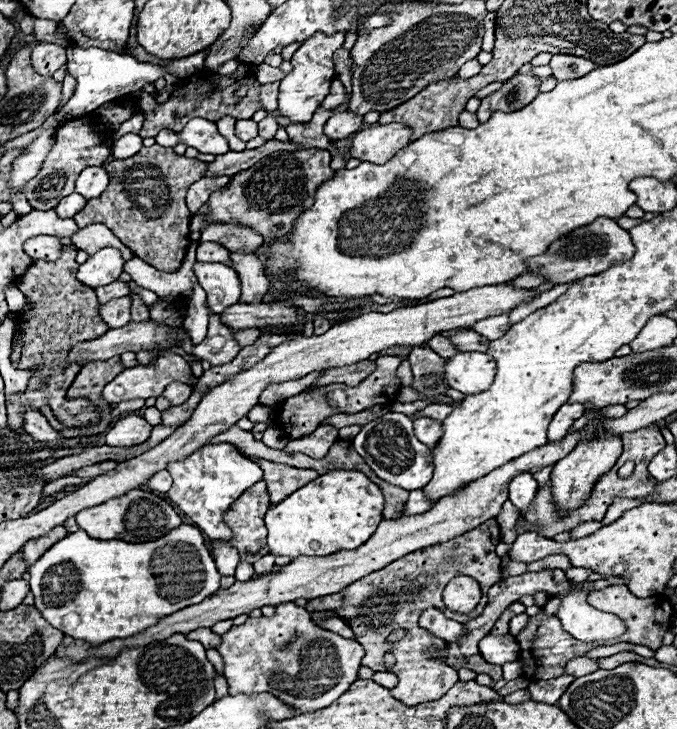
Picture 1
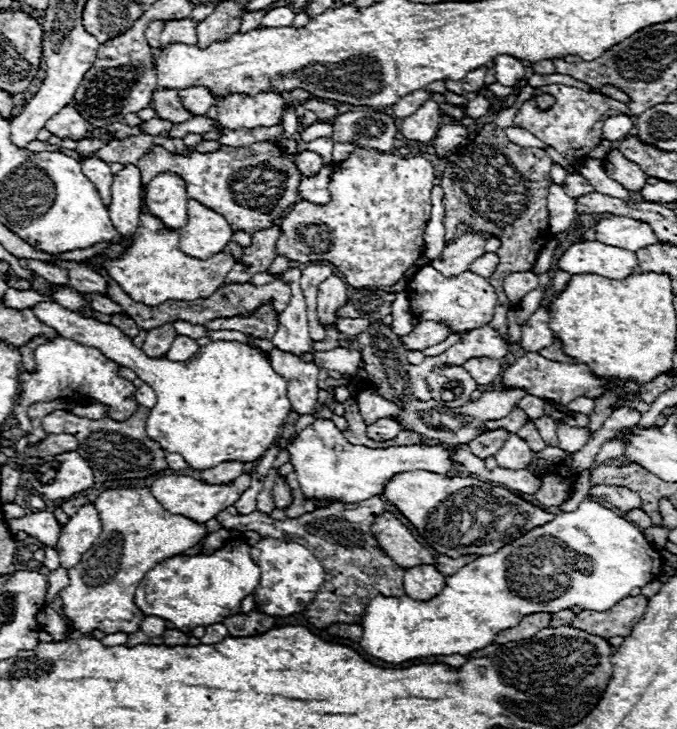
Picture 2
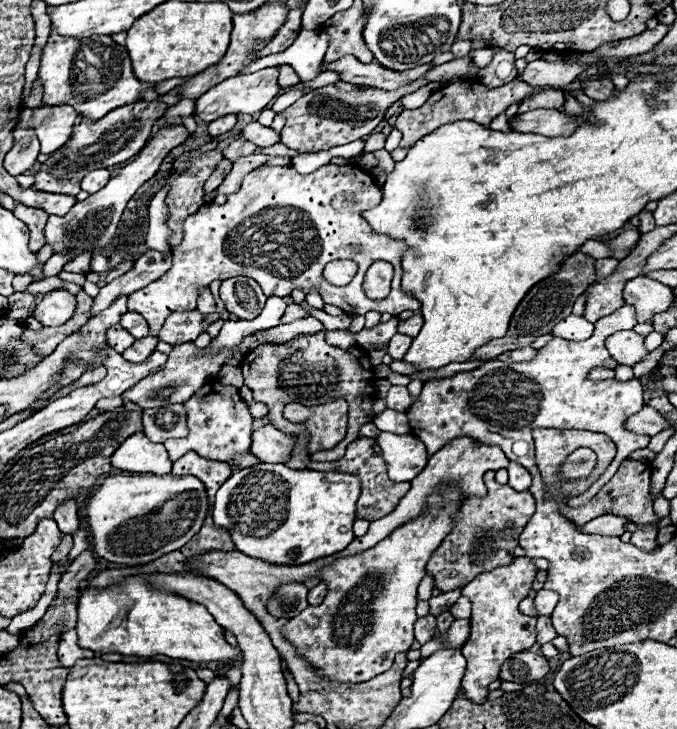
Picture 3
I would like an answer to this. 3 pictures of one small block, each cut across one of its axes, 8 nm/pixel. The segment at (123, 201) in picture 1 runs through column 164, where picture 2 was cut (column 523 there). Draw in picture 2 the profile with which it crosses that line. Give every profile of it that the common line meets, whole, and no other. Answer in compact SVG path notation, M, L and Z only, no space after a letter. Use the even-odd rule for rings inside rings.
M494 122L484 124L484 128L466 144L456 146L446 156L446 168L442 176L444 190L444 228L446 242L452 240L452 228L460 222L470 226L474 232L488 232L502 240L502 246L496 250L500 256L500 264L496 272L488 278L488 282L496 288L498 304L494 318L490 320L492 328L496 328L508 340L508 298L504 294L502 282L512 272L532 270L534 262L548 242L548 208L546 196L550 188L550 168L552 160L540 148L522 148L510 142L502 128Z

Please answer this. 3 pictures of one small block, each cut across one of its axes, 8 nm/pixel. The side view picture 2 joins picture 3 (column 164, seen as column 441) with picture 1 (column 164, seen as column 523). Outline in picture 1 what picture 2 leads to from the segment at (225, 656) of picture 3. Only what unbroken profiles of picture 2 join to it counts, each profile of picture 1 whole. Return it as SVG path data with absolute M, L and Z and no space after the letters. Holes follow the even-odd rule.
M182 524L180 528L168 532L160 540L148 544L128 544L124 540L98 540L90 538L84 530L68 534L64 540L56 542L36 564L32 564L30 588L36 598L34 608L50 622L54 628L62 630L66 636L84 640L92 646L104 644L114 638L128 638L156 626L164 616L178 612L180 608L200 604L204 598L212 596L220 588L220 574L210 550L204 544L204 536L196 526Z

